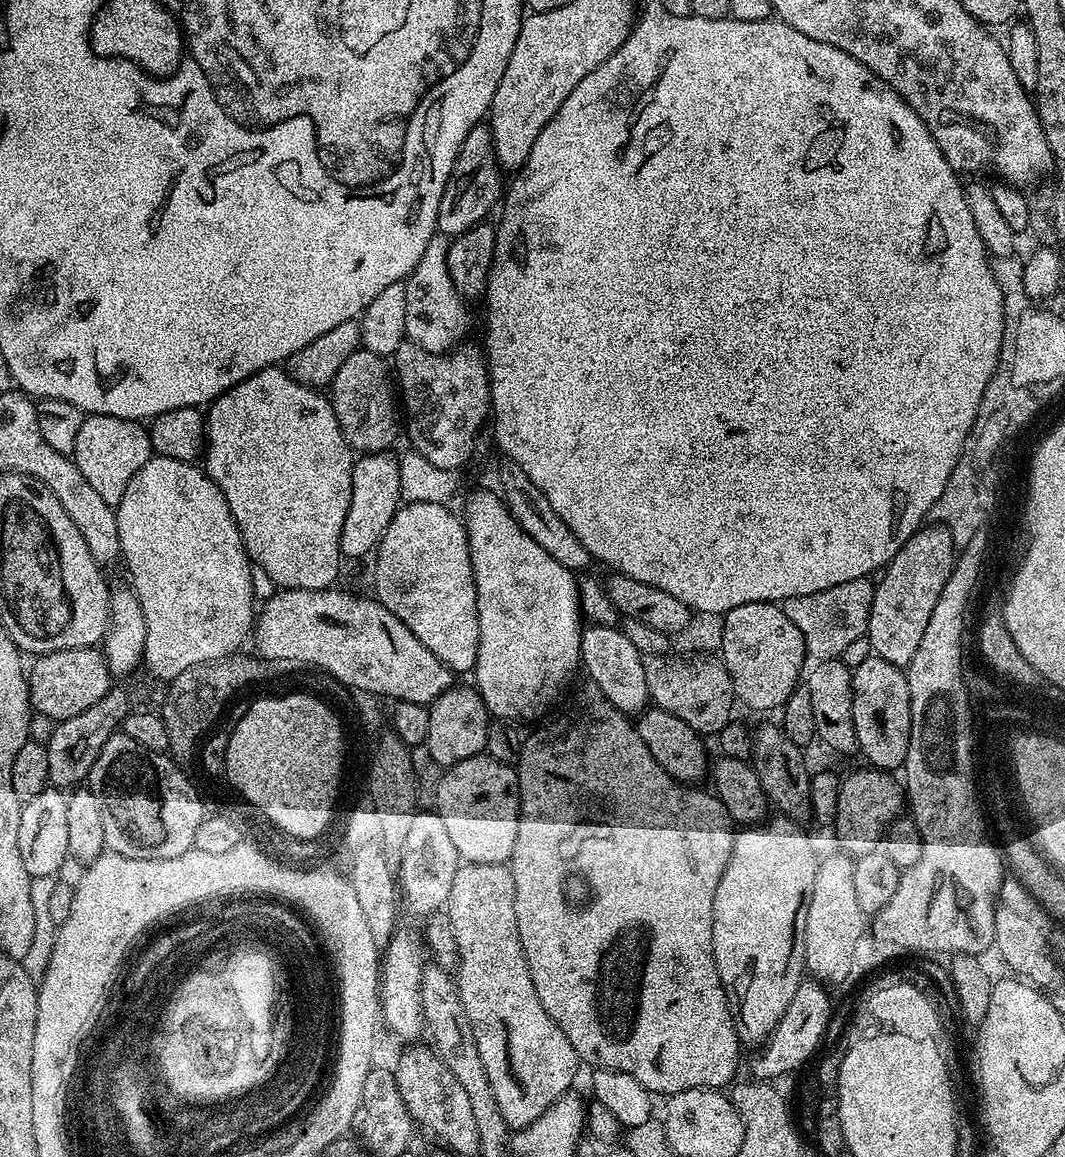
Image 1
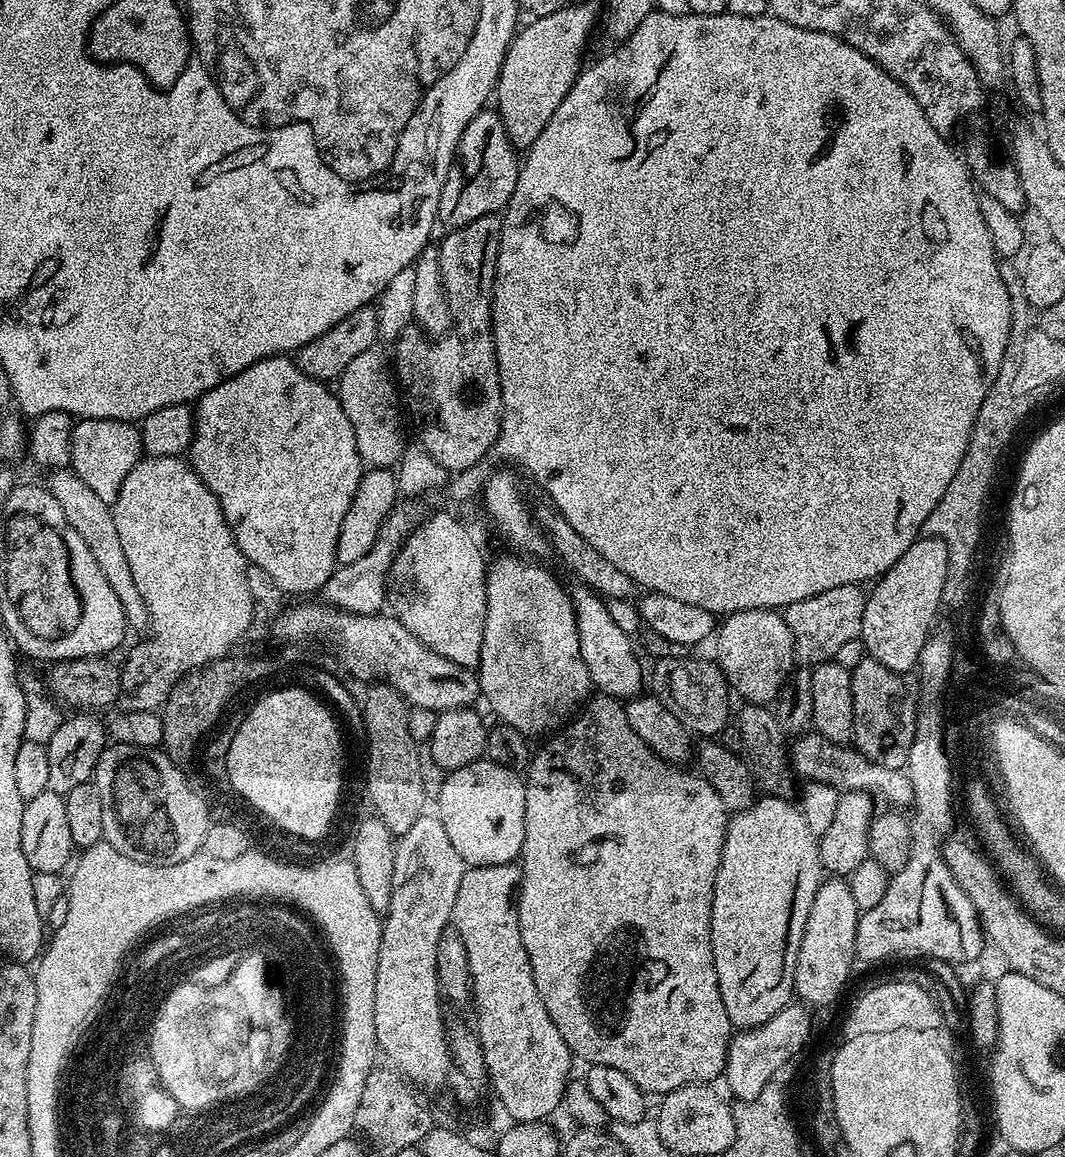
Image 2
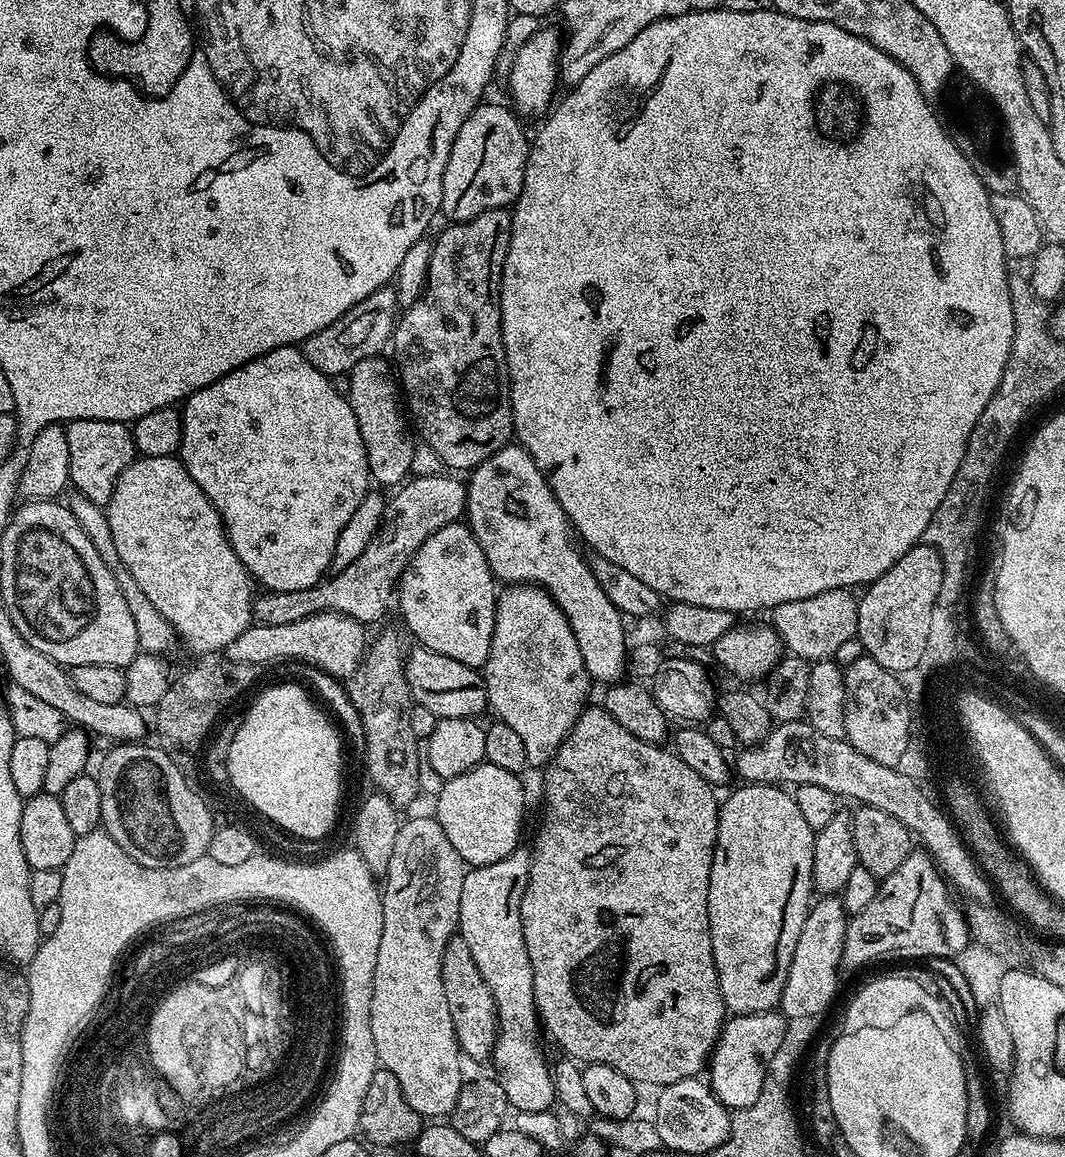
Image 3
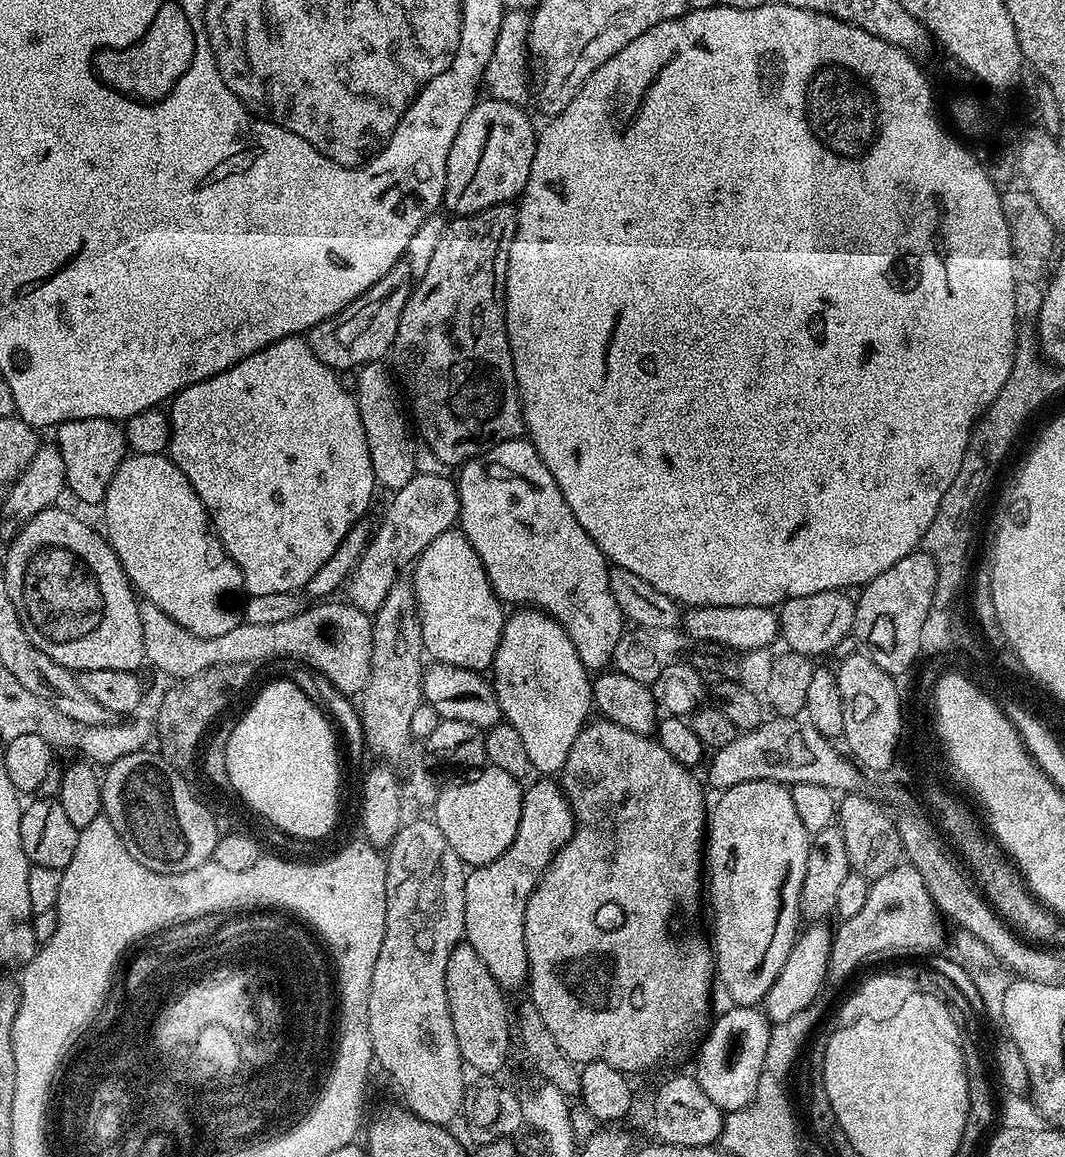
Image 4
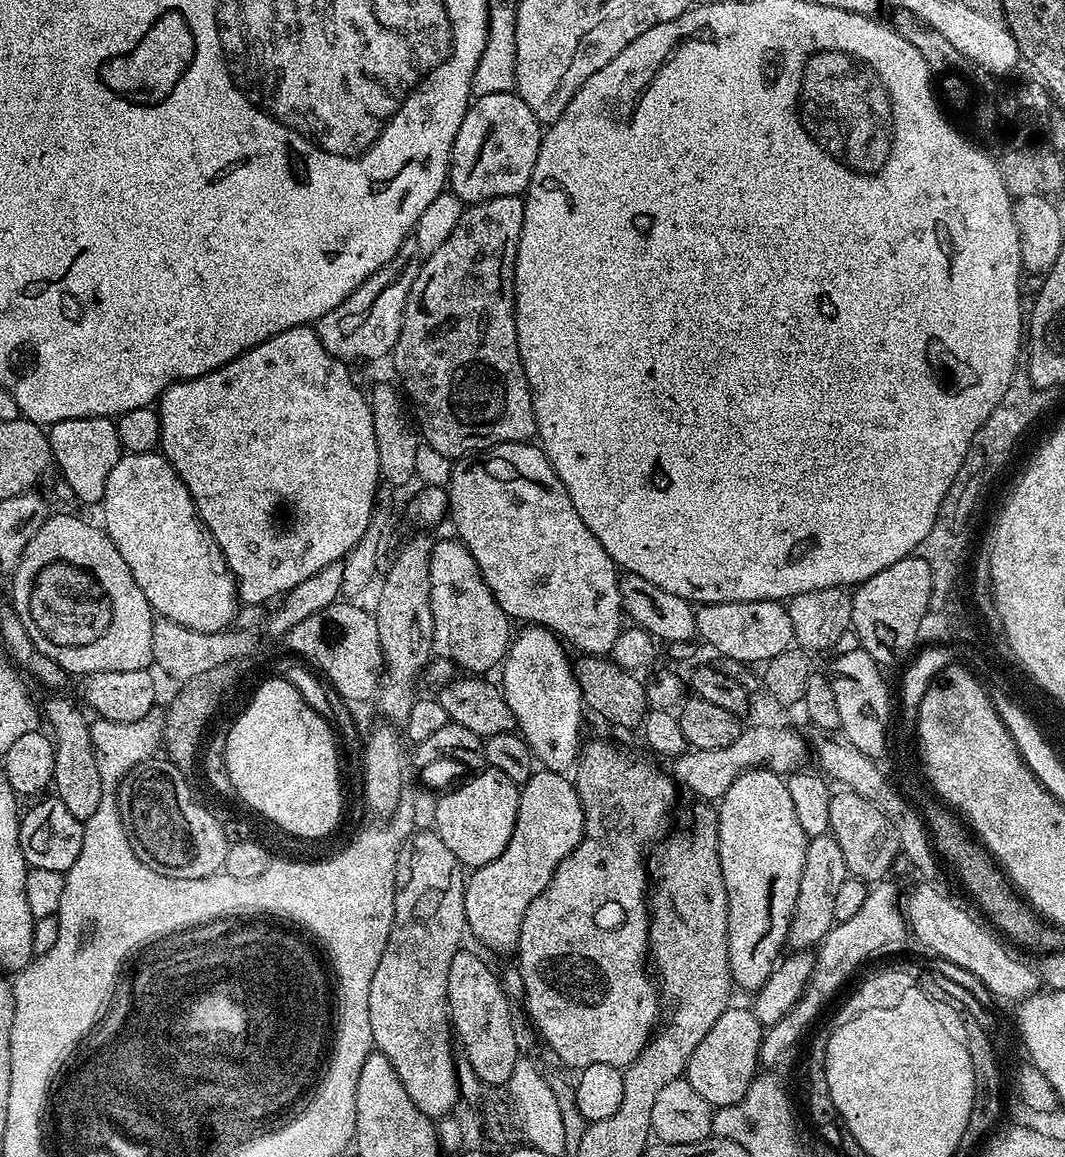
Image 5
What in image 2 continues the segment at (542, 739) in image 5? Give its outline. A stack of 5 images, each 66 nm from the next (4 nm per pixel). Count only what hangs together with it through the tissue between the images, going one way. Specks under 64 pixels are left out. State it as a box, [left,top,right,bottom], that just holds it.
[478,554,592,738]

